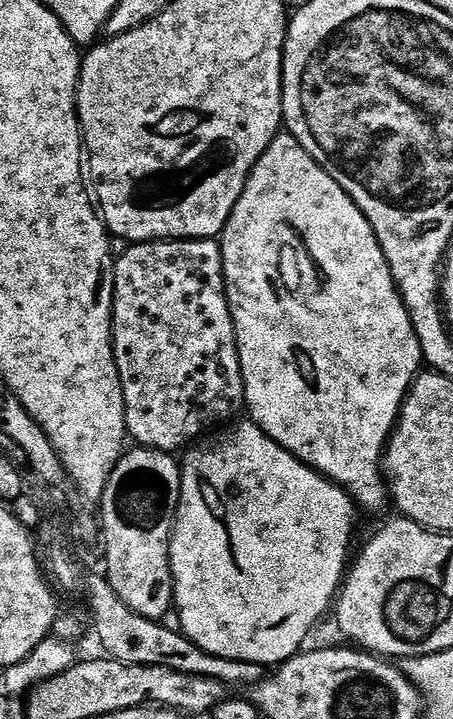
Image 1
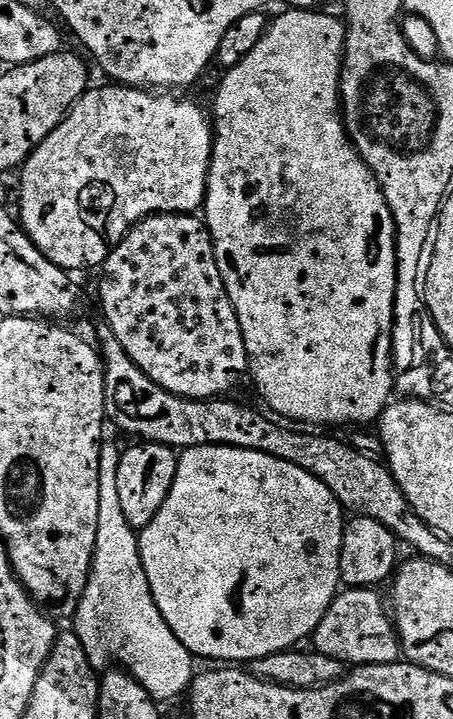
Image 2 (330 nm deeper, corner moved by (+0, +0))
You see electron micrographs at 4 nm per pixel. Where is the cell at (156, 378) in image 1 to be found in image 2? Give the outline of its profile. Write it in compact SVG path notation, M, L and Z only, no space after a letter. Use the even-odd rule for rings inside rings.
M153 214L141 220L139 224L133 224L127 236L118 247L113 248L108 260L102 266L102 272L108 275L108 320L107 323L116 333L118 342L122 344L122 349L129 358L146 375L172 395L183 396L188 400L210 400L220 398L225 395L227 388L232 388L236 384L236 379L240 375L247 373L250 368L248 351L244 345L244 335L238 322L238 314L228 297L226 286L222 282L222 274L218 270L216 261L216 251L212 245L212 236L208 233L207 223L196 214Z

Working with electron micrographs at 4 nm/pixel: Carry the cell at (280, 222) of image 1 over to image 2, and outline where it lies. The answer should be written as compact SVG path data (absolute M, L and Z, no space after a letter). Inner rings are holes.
M284 10L284 13L282 13L282 14L281 14L281 16L280 16L280 17L278 17L278 18L277 18L277 20L276 20L276 21L274 21L274 22L273 22L273 24L272 24L272 21L271 21L271 23L269 23L269 24L268 24L268 25L267 25L267 27L265 27L265 29L264 29L264 36L263 36L263 37L261 37L261 39L260 39L260 41L259 41L259 42L258 42L258 43L256 43L256 45L255 45L255 46L254 46L254 48L253 48L253 49L252 49L252 50L250 50L250 54L246 54L246 55L245 55L245 56L244 56L244 57L243 57L243 58L241 58L241 59L240 59L240 60L239 60L239 61L238 61L238 62L237 62L237 64L235 64L235 66L234 66L234 67L233 67L233 68L230 68L230 69L227 69L227 71L225 71L225 72L224 72L224 73L223 73L223 75L224 75L224 81L222 81L222 82L221 82L221 84L220 84L220 89L218 89L218 90L217 90L217 92L216 92L216 120L215 120L215 116L214 116L214 139L213 139L213 141L212 141L212 161L211 161L211 162L210 162L210 166L209 166L209 167L208 167L208 195L207 195L207 196L205 196L205 198L204 198L204 207L203 207L203 209L202 209L202 212L203 212L203 215L204 215L204 216L205 216L205 217L206 217L206 223L207 223L207 226L208 226L208 233L210 233L210 235L211 235L211 236L212 236L212 245L213 245L213 246L214 246L214 250L215 250L215 251L216 251L216 261L217 261L217 262L218 262L218 270L219 270L219 271L220 271L220 273L221 273L221 274L222 274L222 282L223 282L223 283L224 283L224 285L225 285L225 286L226 286L226 290L227 290L227 291L228 291L228 297L229 297L229 298L230 298L230 302L231 302L231 303L232 303L232 305L233 305L233 306L234 306L234 310L235 310L235 311L236 311L236 313L237 313L237 314L238 314L238 322L239 322L239 323L240 323L240 329L241 329L241 330L242 330L242 334L243 334L243 335L244 335L244 345L245 345L245 346L246 346L246 350L247 350L247 351L248 351L248 358L249 358L249 361L250 361L250 376L253 376L253 378L254 378L254 379L256 379L256 384L257 384L257 386L258 386L258 387L260 387L260 392L261 392L261 394L262 394L262 395L264 395L264 400L265 400L265 402L266 402L266 403L268 403L268 404L269 404L269 406L270 406L270 407L272 407L272 408L273 408L273 410L274 410L274 411L276 411L276 412L277 412L277 414L278 414L278 415L280 415L280 416L285 416L285 418L286 418L286 419L288 419L288 420L301 420L301 422L302 422L302 423L304 423L304 424L364 424L364 423L366 423L366 422L367 422L367 420L372 420L372 421L375 421L375 420L376 420L376 419L377 419L377 418L378 418L378 417L380 417L380 416L381 416L381 414L382 414L382 413L384 413L384 410L385 410L385 408L387 408L387 407L388 407L388 405L389 405L389 403L390 403L390 401L391 401L391 400L392 400L392 399L393 399L393 396L392 396L392 372L393 372L393 373L394 373L394 357L393 357L393 354L392 354L392 321L393 321L393 318L392 318L392 315L393 315L393 314L394 314L394 306L395 306L395 305L396 305L396 273L397 273L397 270L396 270L396 258L397 258L397 254L396 254L396 220L395 220L395 218L394 218L394 217L392 217L392 205L391 205L391 204L389 204L389 202L388 202L388 197L387 197L387 196L385 196L385 194L384 194L384 189L383 189L383 188L381 188L381 186L380 186L380 182L379 182L379 180L377 180L377 179L376 179L376 173L375 173L375 172L373 172L373 171L372 171L372 169L371 169L371 167L369 167L369 165L368 165L368 164L367 164L367 163L366 163L366 160L365 160L365 164L364 164L364 160L363 160L363 158L362 158L362 157L360 157L360 156L359 156L359 154L358 154L358 153L356 153L356 148L355 148L355 146L354 146L354 145L352 145L352 144L351 144L351 142L350 142L350 141L348 141L348 132L347 132L347 130L346 130L346 129L344 129L344 120L343 120L343 118L342 118L342 117L340 117L340 71L342 71L342 70L343 70L343 68L344 68L344 48L345 48L345 52L346 52L346 45L347 45L347 44L348 44L348 43L349 43L349 38L348 38L348 29L347 29L347 27L346 27L346 24L345 24L345 21L344 21L344 20L343 20L343 19L341 19L341 17L340 17L340 20L339 20L339 18L338 18L338 17L336 17L336 16L327 16L327 14L326 14L326 13L327 13L327 11L324 11L324 10Z

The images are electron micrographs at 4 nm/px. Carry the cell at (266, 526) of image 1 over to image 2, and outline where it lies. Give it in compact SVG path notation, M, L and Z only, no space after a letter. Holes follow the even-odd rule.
M224 444L198 445L181 451L176 465L174 486L162 502L158 514L145 528L139 529L140 557L146 570L146 579L154 594L154 602L166 618L170 630L186 646L193 657L217 656L220 662L251 662L260 656L269 656L275 652L287 652L295 649L299 640L304 640L315 633L322 622L326 610L338 595L341 587L339 558L343 546L346 512L330 489L312 473L299 468L290 461L279 460L268 453L256 452L254 449L228 447Z

